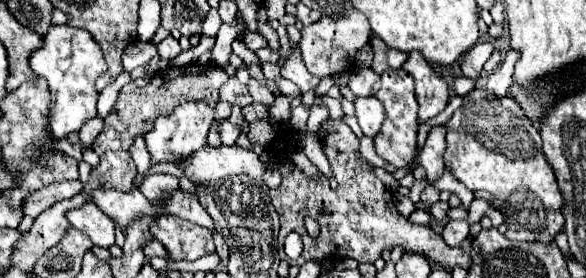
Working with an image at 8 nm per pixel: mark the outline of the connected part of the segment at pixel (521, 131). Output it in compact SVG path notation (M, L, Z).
M486 92L482 98L472 98L470 94L466 94L462 106L448 120L446 130L448 132L446 132L444 166L468 190L472 190L472 192L486 190L498 200L500 212L504 214L506 222L510 224L506 236L510 240L528 240L528 242L550 244L564 224L564 216L562 216L564 198L558 190L552 168L540 150L542 148L540 134L538 134L536 126L532 124L532 120L522 112L518 102L514 102L514 98L510 98L510 96L498 98L498 96L492 96Z

